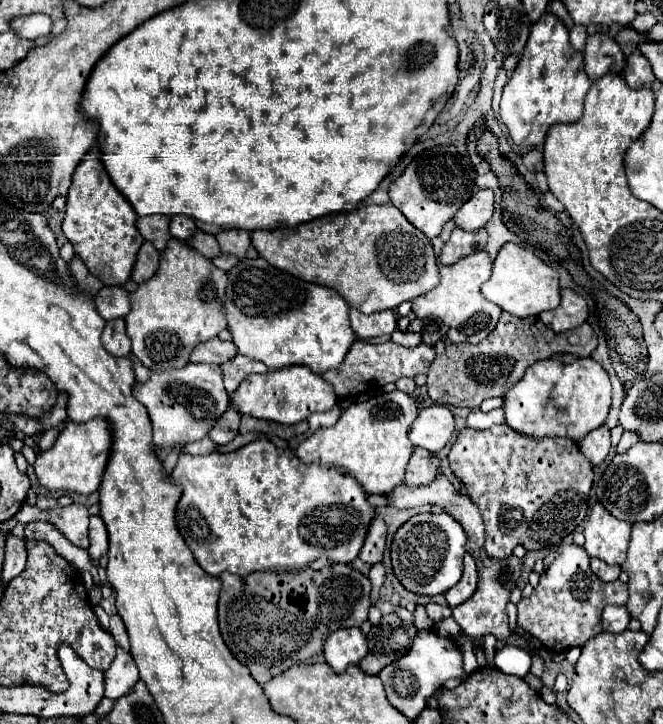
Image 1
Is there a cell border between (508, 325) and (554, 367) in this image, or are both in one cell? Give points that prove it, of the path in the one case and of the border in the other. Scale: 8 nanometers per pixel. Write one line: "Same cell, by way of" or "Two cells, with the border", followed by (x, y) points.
Two cells, with the border (515, 385), (523, 378), (531, 364), (541, 360), (548, 360), (557, 354), (574, 354), (579, 358), (591, 357)

